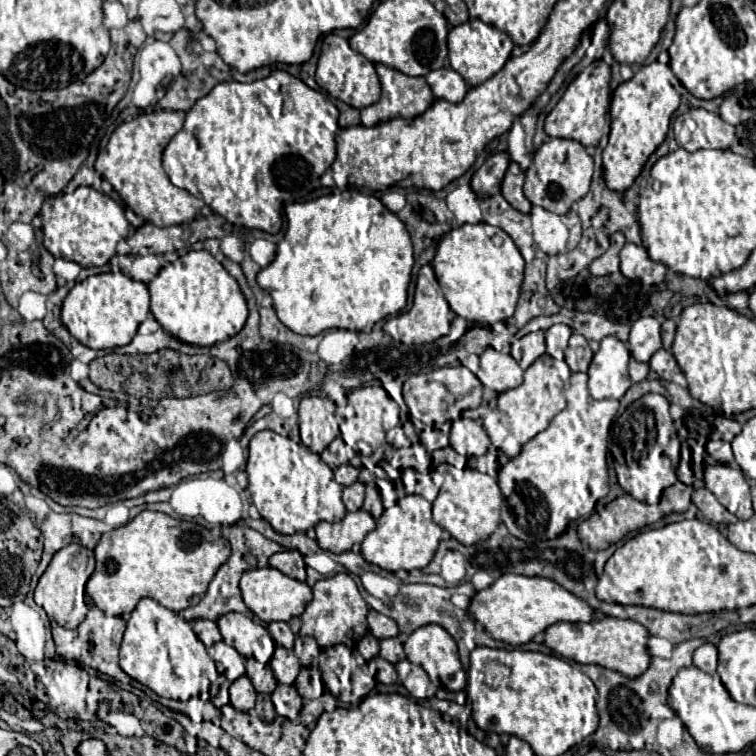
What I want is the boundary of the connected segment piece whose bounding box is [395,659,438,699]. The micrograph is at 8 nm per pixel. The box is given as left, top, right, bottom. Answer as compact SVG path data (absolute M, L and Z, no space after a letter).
M405 659L405 661L399 661L395 665L395 669L399 673L399 681L405 685L405 689L413 698L426 699L435 696L438 687L431 683L427 673L421 667L417 667Z

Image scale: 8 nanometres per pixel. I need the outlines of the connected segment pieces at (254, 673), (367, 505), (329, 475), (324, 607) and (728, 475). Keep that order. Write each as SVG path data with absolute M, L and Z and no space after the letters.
M249 657L245 667L247 667L247 677L251 679L257 693L273 693L273 689L277 687L277 679L267 663L261 665L257 659Z
M367 483L365 487L367 487L367 491L365 491L363 509L369 511L377 519L383 513L383 503L381 503L381 495L379 495L379 487L375 483Z
M259 431L251 443L249 443L249 461L247 461L247 475L249 475L249 493L251 501L261 513L265 521L271 523L271 527L277 533L305 533L311 527L315 527L319 521L341 521L347 513L343 501L341 501L341 491L343 487L335 481L333 471L321 461L317 453L311 453L305 445L291 441L289 437L281 437L275 431Z
M337 573L333 577L325 577L325 579L319 579L315 585L313 585L313 599L311 603L307 605L305 613L301 615L301 635L309 635L313 637L323 649L327 647L333 647L333 645L347 645L347 647L357 647L357 643L361 641L363 635L367 635L367 603L363 601L355 581L347 575L347 573Z
M709 465L705 467L705 487L739 519L749 519L755 511L751 507L749 483L739 467Z

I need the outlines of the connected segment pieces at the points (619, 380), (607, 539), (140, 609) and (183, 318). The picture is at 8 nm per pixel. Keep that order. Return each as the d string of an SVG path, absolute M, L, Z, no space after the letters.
M603 337L589 365L589 393L593 399L621 399L631 387L627 373L629 349L617 337Z
M621 495L579 523L577 533L591 549L607 549L619 543L627 533L655 523L659 517L661 511L655 505L645 505L629 495Z
M149 597L141 599L137 603L137 607L133 609L131 619L127 621L127 629L125 629L121 651L119 651L119 665L131 679L139 681L141 685L147 685L159 697L169 697L169 699L183 701L185 703L183 714L187 715L193 722L203 721L203 711L199 709L204 701L210 700L210 686L218 678L219 672L214 661L209 659L206 646L201 645L201 641L193 633L191 625L185 619L181 619L175 611L165 609L155 599L149 599Z
M189 251L173 263L167 263L147 285L151 295L151 313L159 325L183 343L211 347L237 335L247 321L247 303L237 281L209 251Z

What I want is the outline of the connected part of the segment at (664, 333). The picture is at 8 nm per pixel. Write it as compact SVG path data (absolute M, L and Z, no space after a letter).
M667 319L661 325L661 337L663 337L663 349L671 351L671 345L673 345L673 339L675 339L675 321Z

